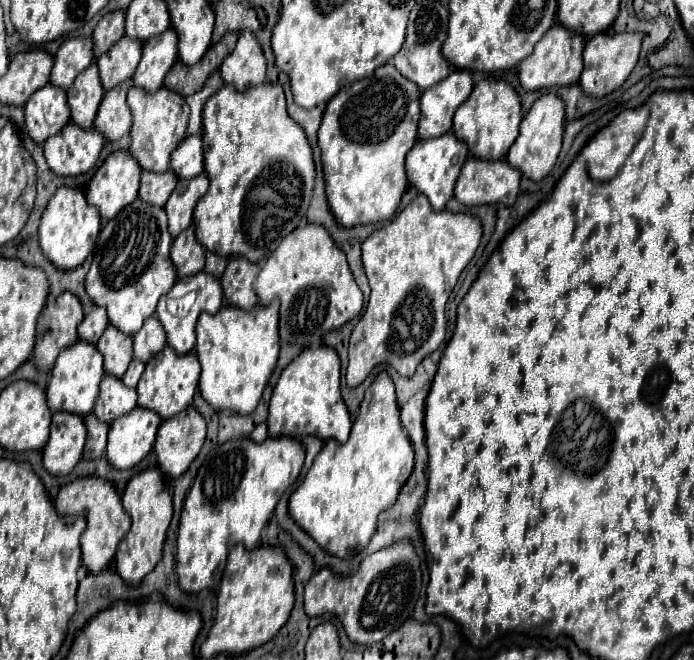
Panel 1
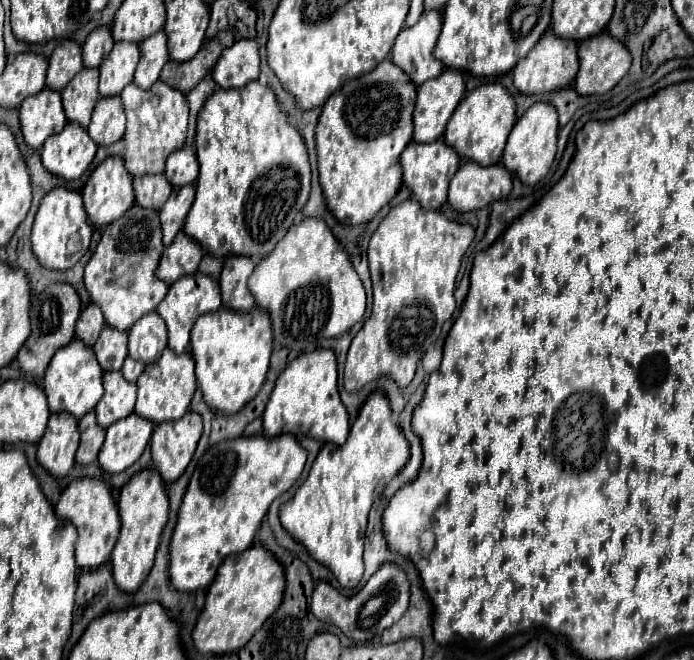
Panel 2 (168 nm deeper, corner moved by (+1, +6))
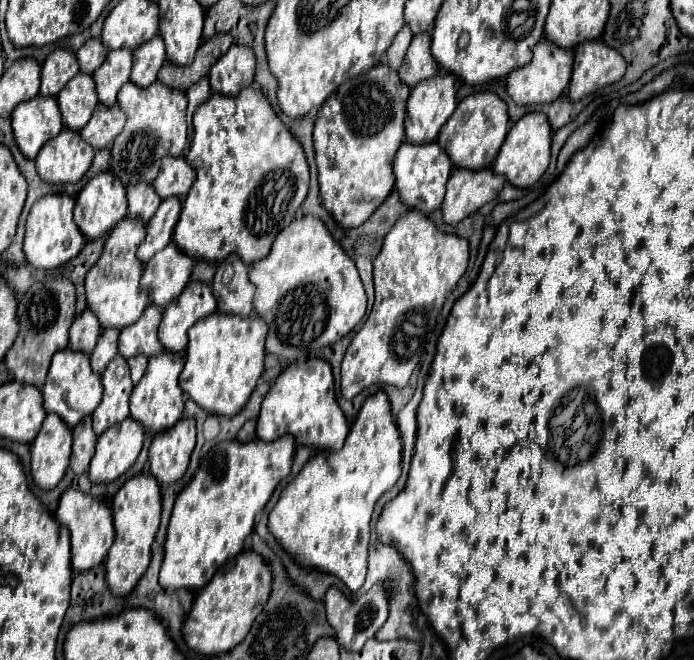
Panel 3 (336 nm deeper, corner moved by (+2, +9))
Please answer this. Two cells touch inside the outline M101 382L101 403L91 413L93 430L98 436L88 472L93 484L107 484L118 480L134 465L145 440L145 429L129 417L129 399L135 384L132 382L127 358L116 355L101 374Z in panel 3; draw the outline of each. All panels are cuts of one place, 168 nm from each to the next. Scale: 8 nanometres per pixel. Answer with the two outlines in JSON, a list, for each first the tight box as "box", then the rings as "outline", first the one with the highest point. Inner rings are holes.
[{"box":[91,355,135,436],"outline":[[[116,355],[101,374],[101,382],[101,403],[91,413],[93,430],[97,436],[109,427],[123,423],[129,416],[129,399],[135,384],[132,382],[127,358]]]},{"box":[89,416,145,484],"outline":[[[129,416],[99,435],[89,465],[90,481],[107,484],[118,480],[137,460],[144,436],[145,429]]]}]

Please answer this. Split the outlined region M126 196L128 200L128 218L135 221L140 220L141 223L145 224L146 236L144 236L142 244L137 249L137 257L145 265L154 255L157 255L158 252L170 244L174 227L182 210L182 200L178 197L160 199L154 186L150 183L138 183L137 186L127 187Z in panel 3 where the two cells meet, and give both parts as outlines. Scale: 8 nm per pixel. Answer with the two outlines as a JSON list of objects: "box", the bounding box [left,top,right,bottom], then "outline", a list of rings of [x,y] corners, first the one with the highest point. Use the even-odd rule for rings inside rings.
[{"box":[126,183,163,223],"outline":[[[138,183],[137,186],[126,188],[128,200],[127,216],[141,223],[148,223],[158,210],[163,199],[157,195],[154,186],[150,183]]]},{"box":[137,197,182,265],"outline":[[[167,197],[161,201],[150,221],[145,223],[146,236],[137,249],[137,257],[144,265],[170,244],[181,210],[182,200],[180,198]]]}]

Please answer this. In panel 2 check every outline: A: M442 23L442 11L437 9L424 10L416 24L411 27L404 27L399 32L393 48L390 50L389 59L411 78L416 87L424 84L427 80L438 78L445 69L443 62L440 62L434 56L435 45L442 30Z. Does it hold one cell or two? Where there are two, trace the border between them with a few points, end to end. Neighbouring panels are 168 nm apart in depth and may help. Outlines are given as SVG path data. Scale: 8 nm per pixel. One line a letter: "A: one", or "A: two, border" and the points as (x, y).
A: one

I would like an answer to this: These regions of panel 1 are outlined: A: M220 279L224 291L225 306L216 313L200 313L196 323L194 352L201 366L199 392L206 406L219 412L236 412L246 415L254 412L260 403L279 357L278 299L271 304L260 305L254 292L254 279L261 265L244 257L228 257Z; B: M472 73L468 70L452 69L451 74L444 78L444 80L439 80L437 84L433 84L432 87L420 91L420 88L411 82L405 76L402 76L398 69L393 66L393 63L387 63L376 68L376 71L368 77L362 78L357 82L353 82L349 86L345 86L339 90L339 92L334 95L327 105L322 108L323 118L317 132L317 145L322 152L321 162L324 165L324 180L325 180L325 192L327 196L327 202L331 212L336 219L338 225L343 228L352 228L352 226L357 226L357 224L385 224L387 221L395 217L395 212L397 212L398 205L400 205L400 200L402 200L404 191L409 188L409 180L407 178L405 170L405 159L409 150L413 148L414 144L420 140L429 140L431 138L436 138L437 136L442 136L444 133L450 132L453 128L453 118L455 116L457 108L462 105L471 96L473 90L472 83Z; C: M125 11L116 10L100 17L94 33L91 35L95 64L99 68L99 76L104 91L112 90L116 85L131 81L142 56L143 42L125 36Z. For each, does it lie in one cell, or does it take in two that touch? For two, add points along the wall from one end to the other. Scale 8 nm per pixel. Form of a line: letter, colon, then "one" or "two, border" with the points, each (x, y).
A: two, border (258, 303), (249, 310), (233, 305), (225, 305)
B: two, border (422, 91), (418, 102), (420, 110), (417, 124), (418, 139)
C: two, border (124, 35), (110, 48), (96, 59)

